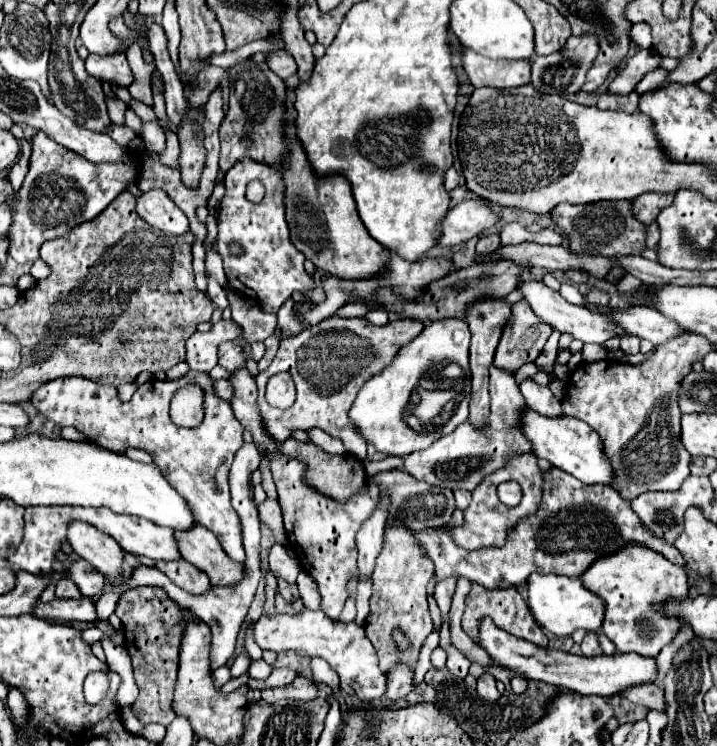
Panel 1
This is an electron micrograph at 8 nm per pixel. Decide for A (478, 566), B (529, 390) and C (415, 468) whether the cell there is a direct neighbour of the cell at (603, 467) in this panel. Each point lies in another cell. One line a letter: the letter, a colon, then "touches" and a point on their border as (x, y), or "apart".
A: touches (580, 480)
B: touches (542, 413)
C: touches (524, 433)

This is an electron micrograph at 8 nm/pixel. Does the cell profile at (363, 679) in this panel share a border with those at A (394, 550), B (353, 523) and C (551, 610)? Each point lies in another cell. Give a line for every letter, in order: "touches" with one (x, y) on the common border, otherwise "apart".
A: touches (374, 648)
B: touches (327, 616)
C: apart

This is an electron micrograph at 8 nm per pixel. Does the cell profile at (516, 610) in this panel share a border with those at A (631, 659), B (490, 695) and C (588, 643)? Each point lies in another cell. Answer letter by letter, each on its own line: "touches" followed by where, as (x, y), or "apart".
A: touches (506, 632)
B: apart
C: apart

